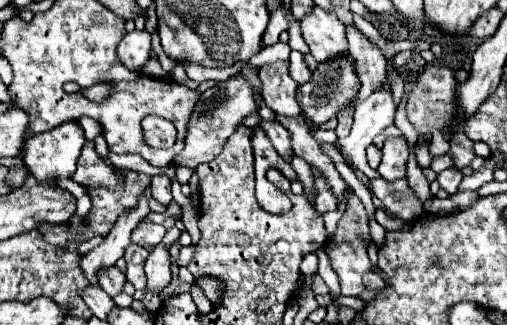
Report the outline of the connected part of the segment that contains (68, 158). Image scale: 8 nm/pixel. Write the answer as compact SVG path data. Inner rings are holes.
M79 122L59 124L59 128L51 128L49 132L31 136L27 140L23 162L27 164L27 168L37 180L49 182L55 186L59 184L59 178L69 178L75 172L75 164L77 164L83 144L85 144L85 136L83 136L83 128L79 126Z

